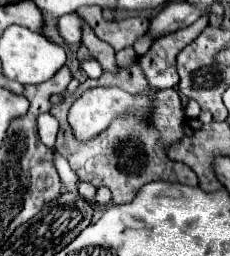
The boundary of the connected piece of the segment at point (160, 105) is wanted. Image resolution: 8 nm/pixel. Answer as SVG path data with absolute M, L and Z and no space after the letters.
M134 62L130 68L120 70L116 76L112 74L102 74L100 80L86 80L78 86L78 90L74 94L66 94L64 102L60 106L50 108L50 114L60 122L60 140L62 146L58 146L58 150L62 152L62 156L70 162L72 170L78 174L78 178L82 182L90 182L94 186L106 186L110 188L114 202L116 204L126 204L130 200L134 200L134 196L138 194L138 190L146 184L146 182L154 182L154 180L164 180L164 182L180 182L186 186L198 186L198 176L182 162L174 162L168 156L168 148L174 146L176 142L180 142L184 138L184 106L180 102L180 96L174 88L170 90L162 90L154 94L154 108L150 114L150 126L142 126L138 120L130 118L130 120L116 120L114 124L110 124L110 128L106 132L102 132L102 136L96 136L92 142L76 142L68 124L66 124L66 112L72 106L72 102L76 100L76 96L80 96L82 92L86 92L92 86L118 86L122 90L128 90L130 94L138 94L140 90L148 92L148 84L138 68L138 62Z

